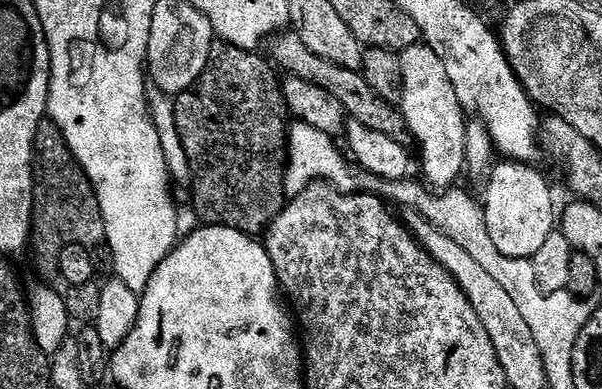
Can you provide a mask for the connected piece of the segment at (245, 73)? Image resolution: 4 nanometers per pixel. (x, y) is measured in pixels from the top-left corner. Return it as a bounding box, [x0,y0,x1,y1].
[177,48,290,236]

